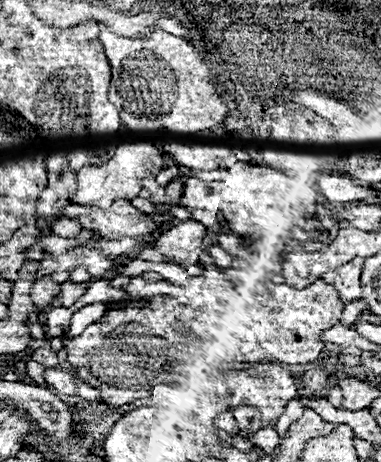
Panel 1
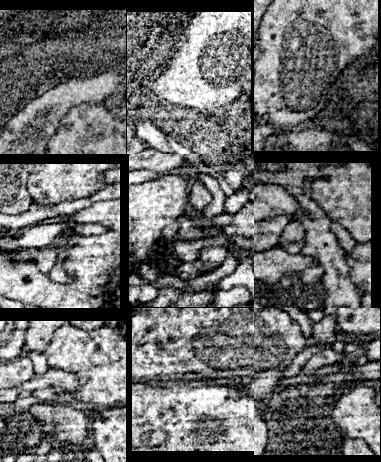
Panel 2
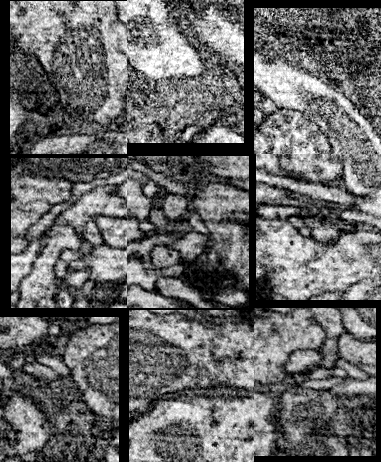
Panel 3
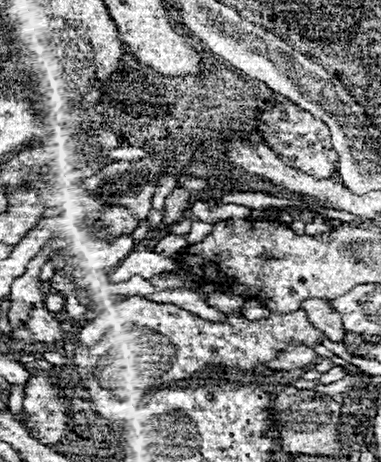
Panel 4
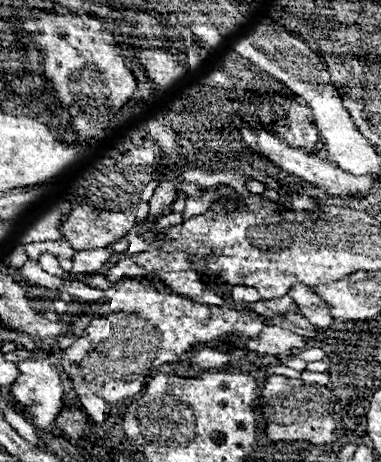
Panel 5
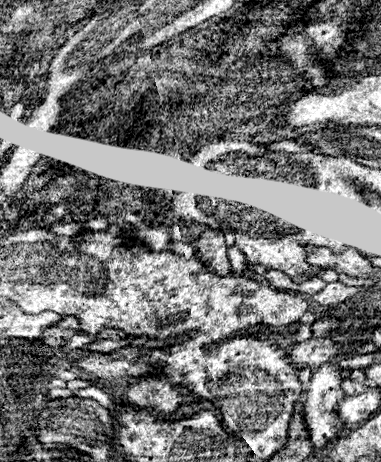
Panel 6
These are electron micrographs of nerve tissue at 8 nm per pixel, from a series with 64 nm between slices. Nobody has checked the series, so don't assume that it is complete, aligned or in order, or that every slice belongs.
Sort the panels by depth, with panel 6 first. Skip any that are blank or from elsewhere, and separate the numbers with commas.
6, 5, 4, 3, 2, 1

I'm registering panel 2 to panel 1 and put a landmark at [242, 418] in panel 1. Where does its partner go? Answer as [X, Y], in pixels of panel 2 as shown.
[148, 431]

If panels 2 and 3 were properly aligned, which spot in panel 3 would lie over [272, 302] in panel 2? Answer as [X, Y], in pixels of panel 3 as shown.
[108, 297]

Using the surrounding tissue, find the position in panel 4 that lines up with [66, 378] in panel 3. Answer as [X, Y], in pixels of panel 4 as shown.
[77, 378]

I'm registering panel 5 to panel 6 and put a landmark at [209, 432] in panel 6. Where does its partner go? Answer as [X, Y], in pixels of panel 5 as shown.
[154, 400]

